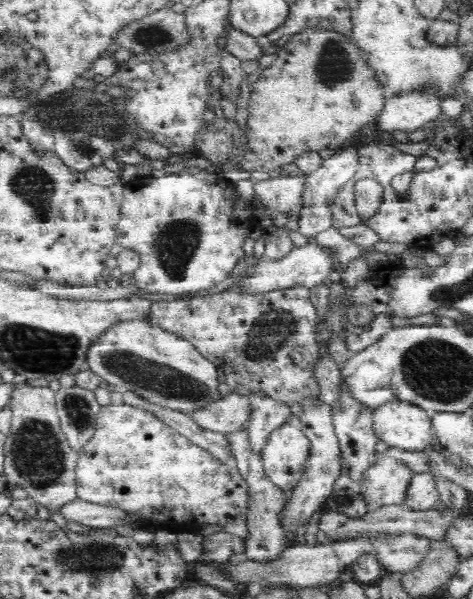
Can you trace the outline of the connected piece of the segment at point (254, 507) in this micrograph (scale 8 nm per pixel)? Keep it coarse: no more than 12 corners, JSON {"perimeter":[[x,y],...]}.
{"perimeter":[[248,430],[226,434],[248,483],[245,555],[274,561],[288,549],[284,493],[249,451]]}

